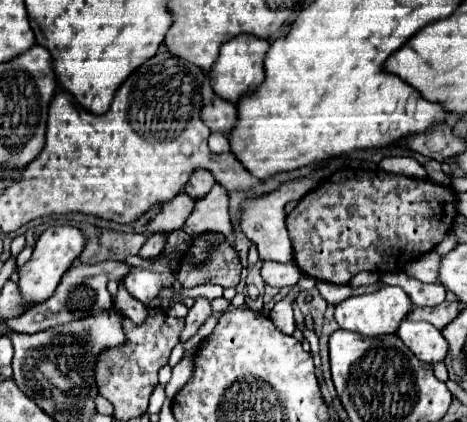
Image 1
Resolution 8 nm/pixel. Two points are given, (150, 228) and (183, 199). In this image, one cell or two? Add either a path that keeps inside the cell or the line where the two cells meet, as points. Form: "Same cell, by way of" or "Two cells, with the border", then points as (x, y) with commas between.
Same cell, by way of (170, 218)

